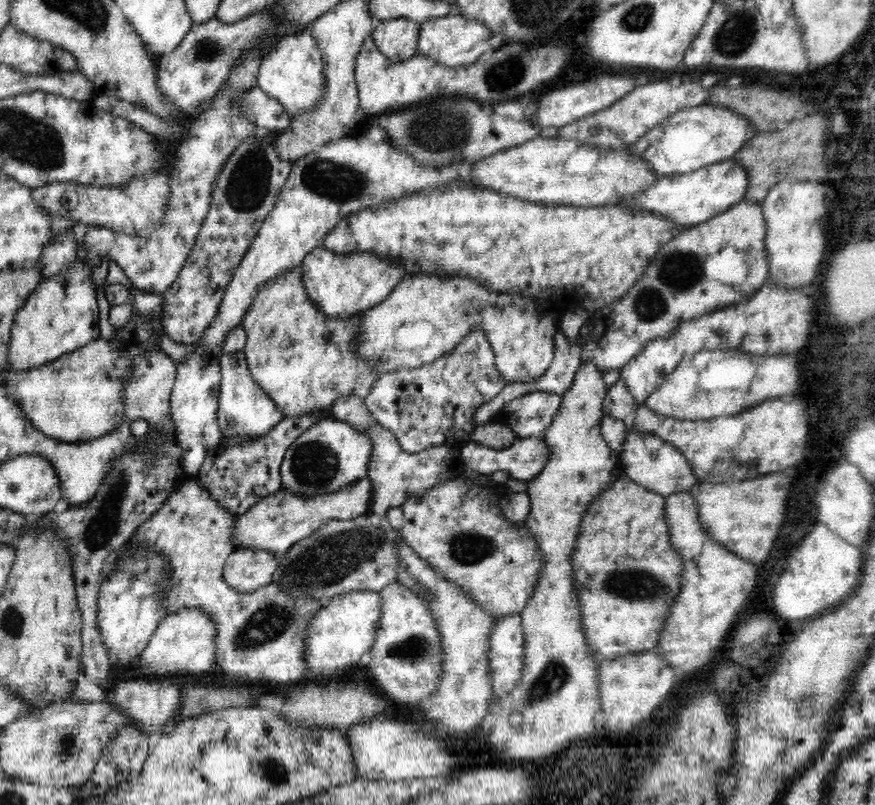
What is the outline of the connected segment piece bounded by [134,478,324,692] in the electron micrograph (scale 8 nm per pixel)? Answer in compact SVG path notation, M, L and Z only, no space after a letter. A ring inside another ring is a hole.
M190 478L186 482L182 483L181 486L175 493L172 493L170 498L165 502L165 505L162 506L157 513L154 514L149 521L146 521L144 524L140 525L138 530L135 532L135 541L140 542L145 540L146 544L151 544L162 556L165 556L165 559L169 562L169 568L171 569L171 574L169 577L172 580L172 586L168 596L164 598L166 600L166 605L168 607L168 615L179 612L184 608L196 608L204 609L212 621L214 621L217 626L217 643L218 643L218 652L216 652L216 662L214 669L218 669L220 674L224 676L225 680L239 680L239 682L246 682L253 684L254 686L262 686L264 689L271 691L274 689L280 689L281 692L284 692L290 684L298 683L304 676L306 670L306 636L307 630L314 618L320 614L320 610L324 608L324 603L314 597L308 595L291 595L287 590L285 590L282 585L278 586L276 583L268 584L267 586L262 586L257 588L252 596L247 596L244 593L240 593L234 590L233 587L230 587L225 578L223 577L223 566L227 561L227 558L234 552L235 546L233 541L235 522L237 521L238 515L230 512L227 508L224 508L219 502L212 498L212 495L203 487L197 483L195 478Z

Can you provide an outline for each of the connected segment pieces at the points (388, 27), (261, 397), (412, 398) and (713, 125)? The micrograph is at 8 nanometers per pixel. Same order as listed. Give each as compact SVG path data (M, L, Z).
M404 17L382 20L374 27L371 37L386 58L407 63L418 53L420 27L421 23Z
M242 351L222 353L220 356L220 387L218 387L218 425L223 436L249 434L250 436L264 436L274 426L282 422L285 416L282 408L265 393L250 375L246 357Z
M482 331L470 333L454 350L414 369L383 373L372 386L364 405L379 425L396 435L408 453L445 444L454 448L472 441L477 410L494 400L507 380L497 369L495 354Z
M709 103L674 113L632 145L633 152L641 154L658 177L674 173L686 174L733 158L755 134L754 126L745 117Z

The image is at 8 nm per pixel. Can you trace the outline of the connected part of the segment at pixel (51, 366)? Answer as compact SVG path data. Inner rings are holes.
M135 307L132 310L130 320L115 328L114 337L110 340L98 337L74 352L46 363L38 368L23 371L10 371L8 375L9 394L20 403L21 409L26 413L30 422L47 437L56 440L76 444L94 440L106 436L109 432L117 429L125 419L125 386L130 384L131 372L135 364L146 353L162 351L159 348L158 335L164 331L163 322L160 318L145 318Z

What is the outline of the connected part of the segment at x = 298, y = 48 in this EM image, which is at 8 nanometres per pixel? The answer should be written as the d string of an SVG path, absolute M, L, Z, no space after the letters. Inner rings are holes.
M309 29L281 40L262 58L256 86L260 87L270 98L282 104L291 122L298 120L300 116L310 114L314 108L318 108L324 102L325 74L322 53Z

